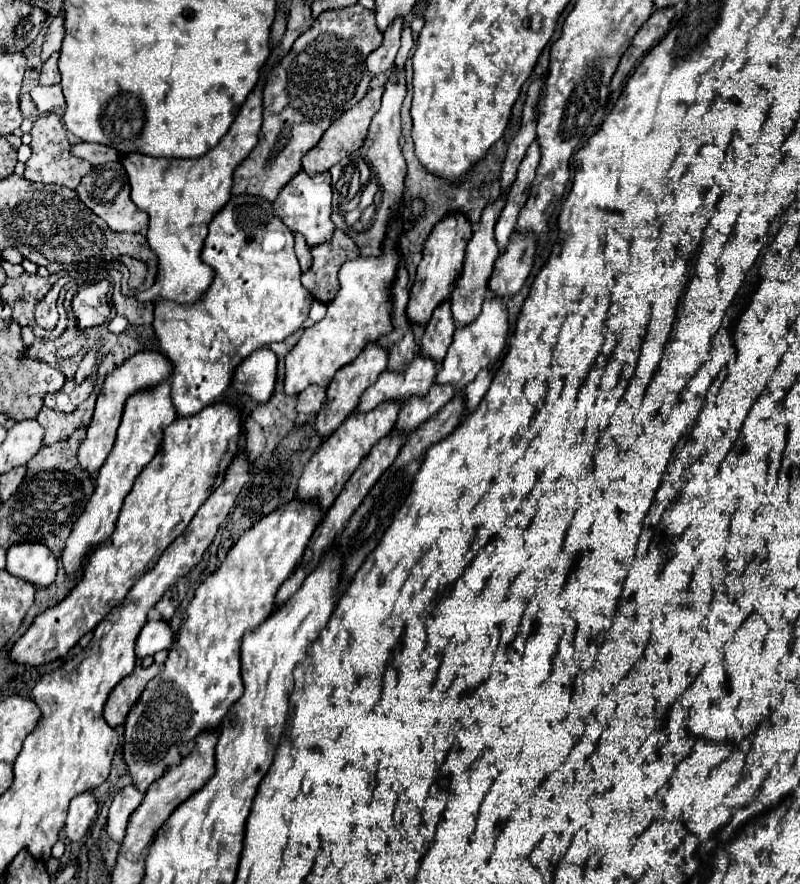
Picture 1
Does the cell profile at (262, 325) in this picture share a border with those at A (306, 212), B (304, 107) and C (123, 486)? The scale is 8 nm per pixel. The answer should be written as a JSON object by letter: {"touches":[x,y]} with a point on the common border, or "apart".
{"A":{"touches":[284,224]},"B":{"touches":[252,195]},"C":{"touches":[171,399]}}

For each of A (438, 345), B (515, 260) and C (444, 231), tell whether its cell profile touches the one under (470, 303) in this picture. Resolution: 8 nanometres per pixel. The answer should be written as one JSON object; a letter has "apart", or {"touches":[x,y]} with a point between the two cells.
{"A":{"touches":[451,312]},"B":{"touches":[491,273]},"C":{"touches":[462,264]}}

